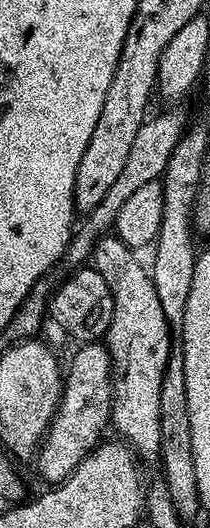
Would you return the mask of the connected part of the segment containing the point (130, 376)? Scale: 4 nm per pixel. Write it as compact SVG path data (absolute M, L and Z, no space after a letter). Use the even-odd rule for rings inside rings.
M106 234L97 245L94 246L91 257L92 267L104 278L111 290L113 299L113 317L111 326L105 333L103 340L109 349L109 356L113 359L113 415L112 427L117 427L117 432L122 441L133 449L138 457L156 457L161 450L161 438L159 436L160 414L159 398L163 390L163 374L167 370L169 356L175 351L175 340L171 335L171 329L167 318L163 314L163 306L159 304L159 294L153 285L153 277L150 269L145 268L137 261L138 253L129 248L116 235Z

